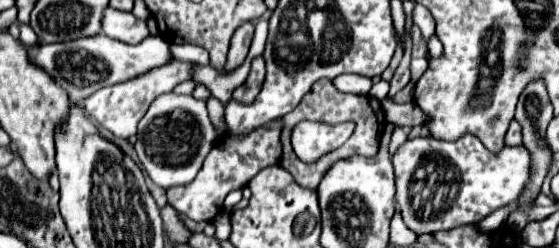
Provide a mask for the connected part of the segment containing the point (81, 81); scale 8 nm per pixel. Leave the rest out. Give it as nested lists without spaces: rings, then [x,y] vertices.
[[[101,33],[97,35],[97,39],[77,39],[73,43],[39,45],[37,55],[31,61],[43,67],[67,91],[71,101],[83,101],[101,87],[117,85],[167,65],[171,61],[171,53],[169,43],[165,45],[165,39],[161,35],[149,35],[139,45],[125,45]]]

